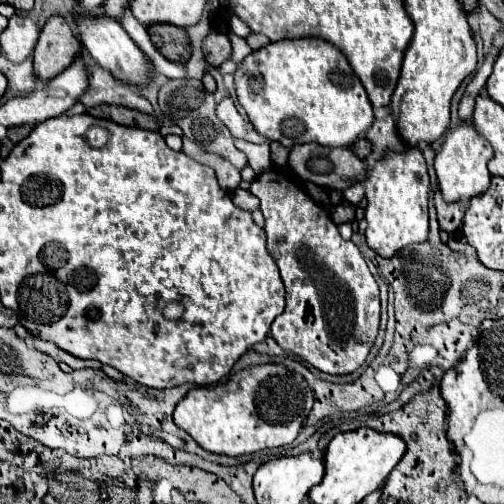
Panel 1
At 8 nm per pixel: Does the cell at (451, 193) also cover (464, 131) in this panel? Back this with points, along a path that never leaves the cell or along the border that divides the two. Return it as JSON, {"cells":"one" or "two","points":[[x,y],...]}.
{"cells":"one","points":[[451,188]]}

